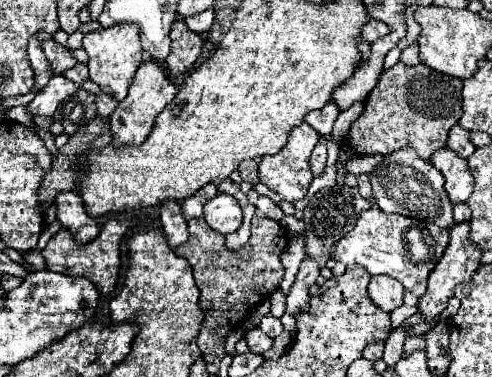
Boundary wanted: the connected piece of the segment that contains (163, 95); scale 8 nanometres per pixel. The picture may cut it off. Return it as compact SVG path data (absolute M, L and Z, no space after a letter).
M155 61L141 63L133 83L129 87L127 97L117 105L117 109L109 117L109 131L111 131L111 145L113 147L125 147L125 145L141 145L147 135L151 133L151 127L155 123L155 117L161 113L161 109L171 103L171 99L177 95L177 87L171 83L171 79L165 75L163 67Z

